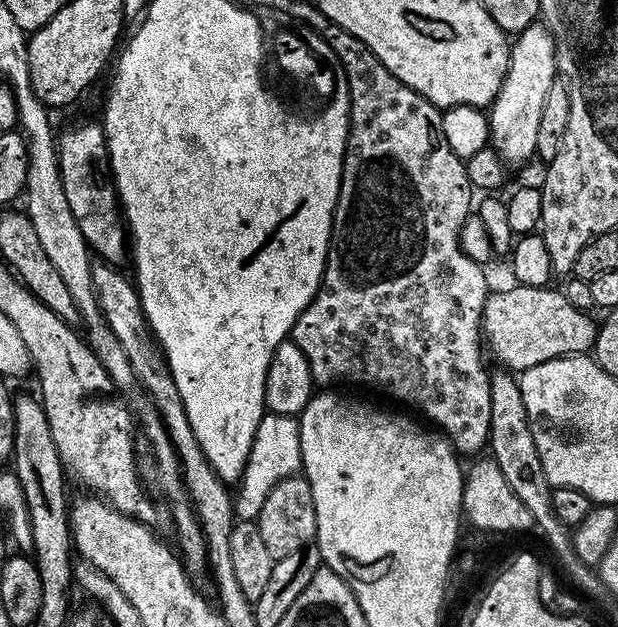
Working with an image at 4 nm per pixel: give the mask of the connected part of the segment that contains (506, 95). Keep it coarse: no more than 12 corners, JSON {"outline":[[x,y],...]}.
{"outline":[[544,23],[516,33],[487,112],[502,161],[536,153],[558,76]]}

